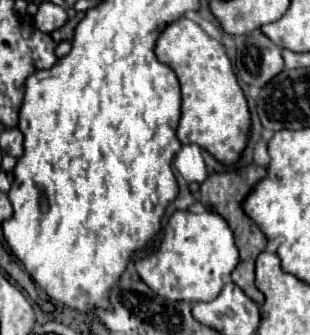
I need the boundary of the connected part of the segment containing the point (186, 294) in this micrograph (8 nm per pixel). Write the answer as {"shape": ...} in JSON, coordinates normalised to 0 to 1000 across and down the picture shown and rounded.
{"shape":[[[565,630],[526,690],[513,743],[474,773],[435,785],[448,827],[532,893],[552,899],[681,899],[706,881],[719,851],[739,839],[745,809],[771,785],[771,749],[758,737],[752,690],[726,654],[700,636],[661,630],[629,642],[616,630]]]}

